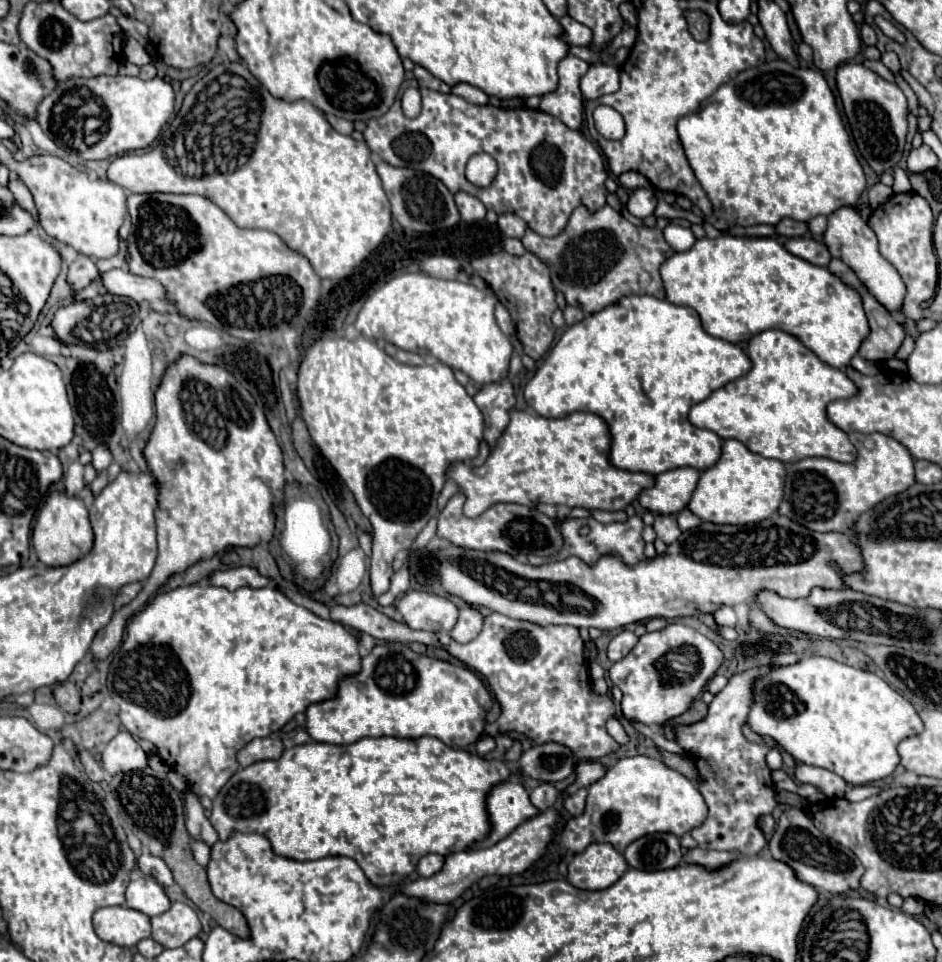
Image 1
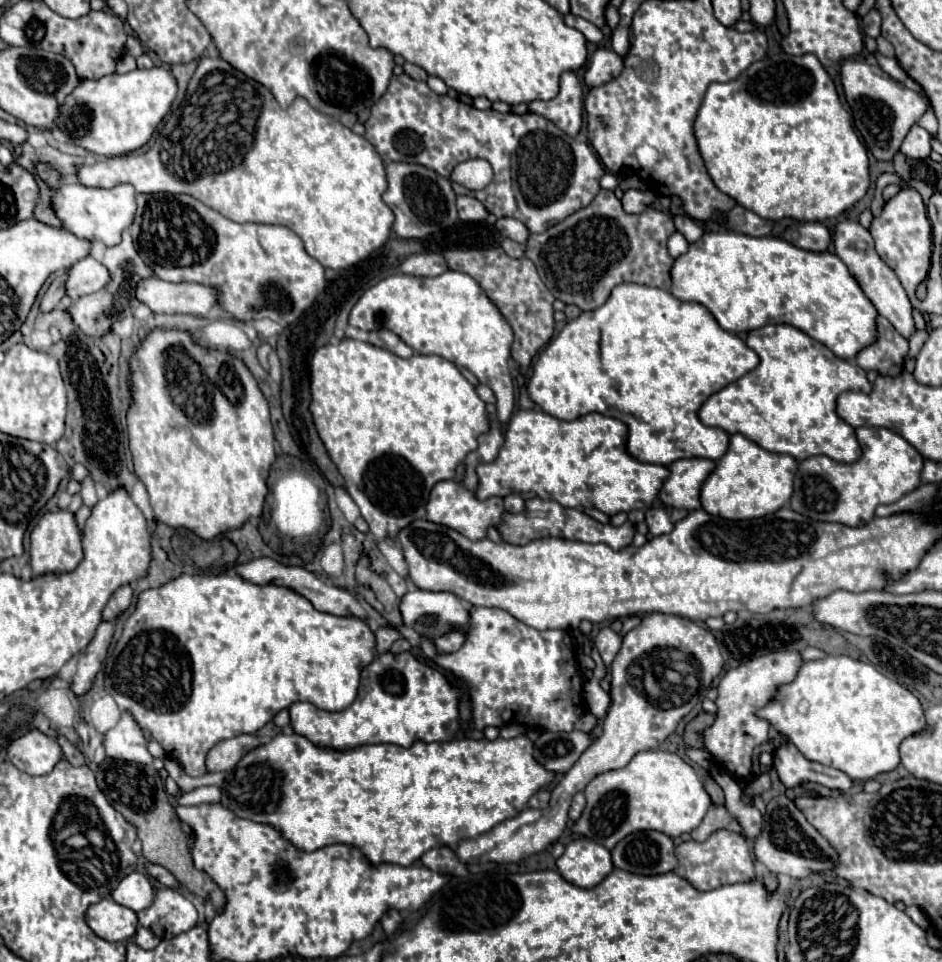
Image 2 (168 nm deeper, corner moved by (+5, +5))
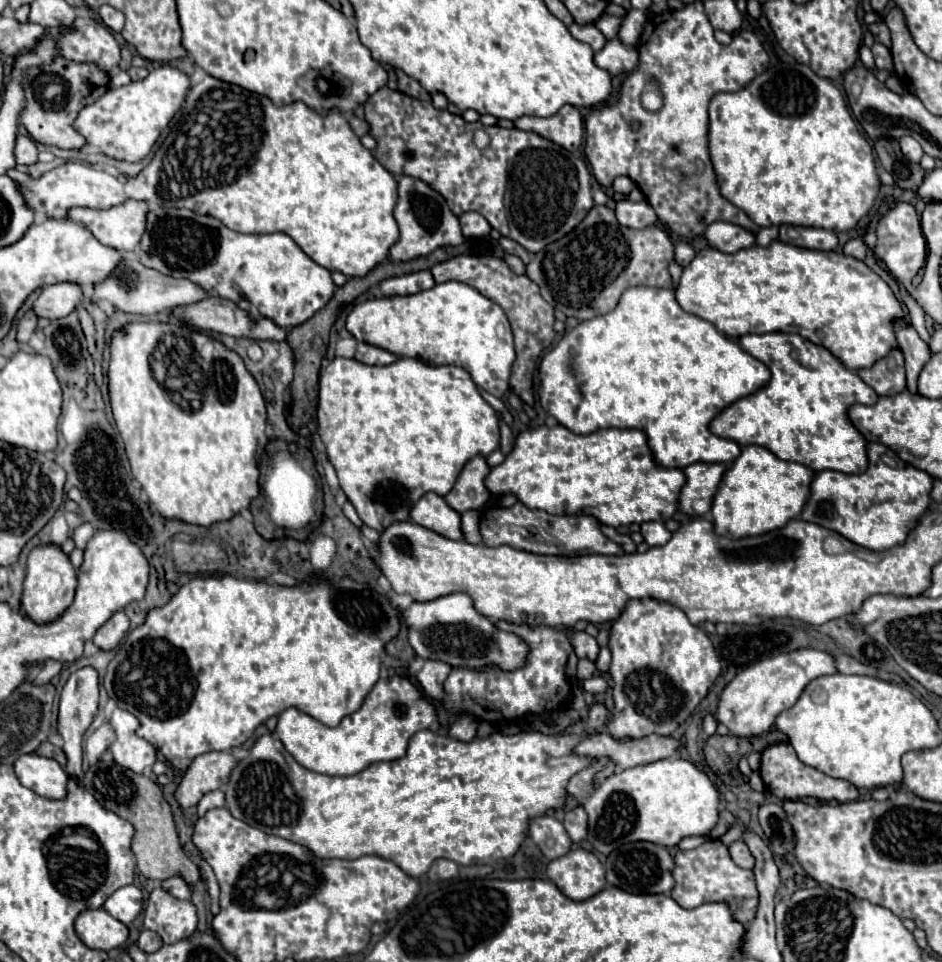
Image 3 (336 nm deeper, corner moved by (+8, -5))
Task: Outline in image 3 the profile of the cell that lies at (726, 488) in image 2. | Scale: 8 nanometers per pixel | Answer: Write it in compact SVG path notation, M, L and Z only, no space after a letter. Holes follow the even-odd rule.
M746 445L742 447L740 457L736 457L726 469L718 491L712 501L712 521L714 531L726 537L748 537L762 535L766 531L774 531L784 527L790 519L798 517L808 491L814 471L800 463L790 463L778 459L764 447Z

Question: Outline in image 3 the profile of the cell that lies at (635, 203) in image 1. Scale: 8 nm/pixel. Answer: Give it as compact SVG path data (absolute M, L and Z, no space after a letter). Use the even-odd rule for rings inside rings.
M630 199L616 203L616 219L618 219L618 223L622 223L624 227L630 227L630 229L644 229L644 227L658 223L656 211L646 201L636 203Z

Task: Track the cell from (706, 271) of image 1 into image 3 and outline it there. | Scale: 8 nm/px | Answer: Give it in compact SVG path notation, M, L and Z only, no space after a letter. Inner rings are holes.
M772 241L770 247L752 245L750 249L740 249L736 253L722 253L714 247L702 249L692 263L684 267L680 283L676 285L676 301L684 311L710 321L720 333L734 339L748 333L798 333L804 339L826 347L852 371L872 367L896 347L892 319L904 317L890 287L870 271L864 261L834 251L800 249L782 241Z

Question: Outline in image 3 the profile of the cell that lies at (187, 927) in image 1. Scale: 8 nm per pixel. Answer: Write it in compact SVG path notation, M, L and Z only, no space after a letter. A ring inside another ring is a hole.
M160 887L150 893L144 911L144 929L158 933L164 943L188 939L196 931L196 925L196 907L190 901L174 899Z

